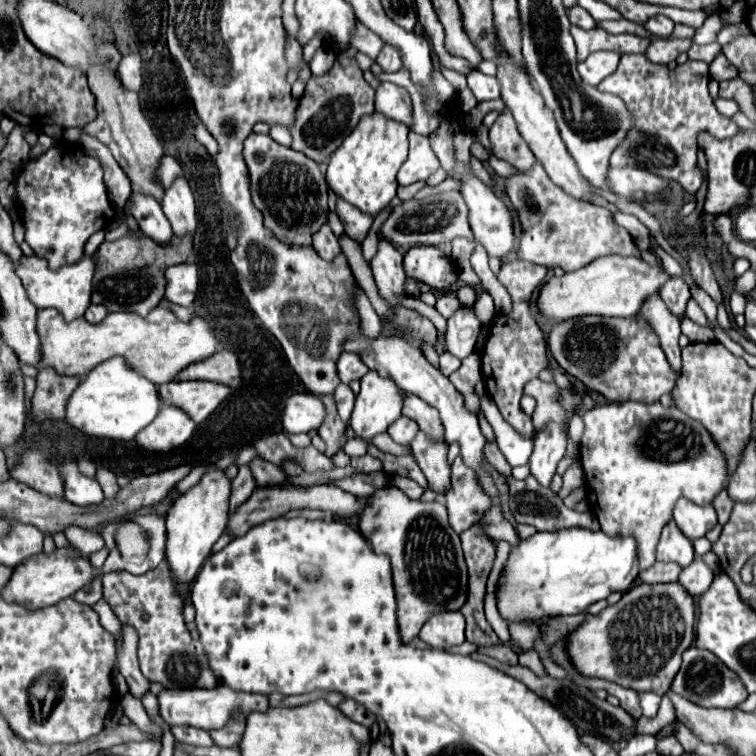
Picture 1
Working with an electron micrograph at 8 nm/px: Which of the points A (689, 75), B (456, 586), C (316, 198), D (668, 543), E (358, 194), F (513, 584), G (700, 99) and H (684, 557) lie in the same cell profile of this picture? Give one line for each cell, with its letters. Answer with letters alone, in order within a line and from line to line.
A G
B
C
D H
E
F

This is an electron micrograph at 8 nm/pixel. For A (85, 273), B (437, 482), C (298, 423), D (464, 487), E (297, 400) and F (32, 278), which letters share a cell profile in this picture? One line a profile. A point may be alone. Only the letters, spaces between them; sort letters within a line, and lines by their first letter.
A F
B
C E
D

